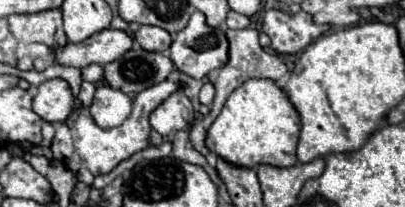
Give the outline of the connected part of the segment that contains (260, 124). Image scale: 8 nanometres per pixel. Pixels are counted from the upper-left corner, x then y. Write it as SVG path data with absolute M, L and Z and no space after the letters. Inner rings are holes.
M249 79L243 87L237 87L225 101L219 117L207 131L205 145L223 161L253 169L257 165L293 167L295 147L299 139L299 115L289 103L283 89L269 79Z

